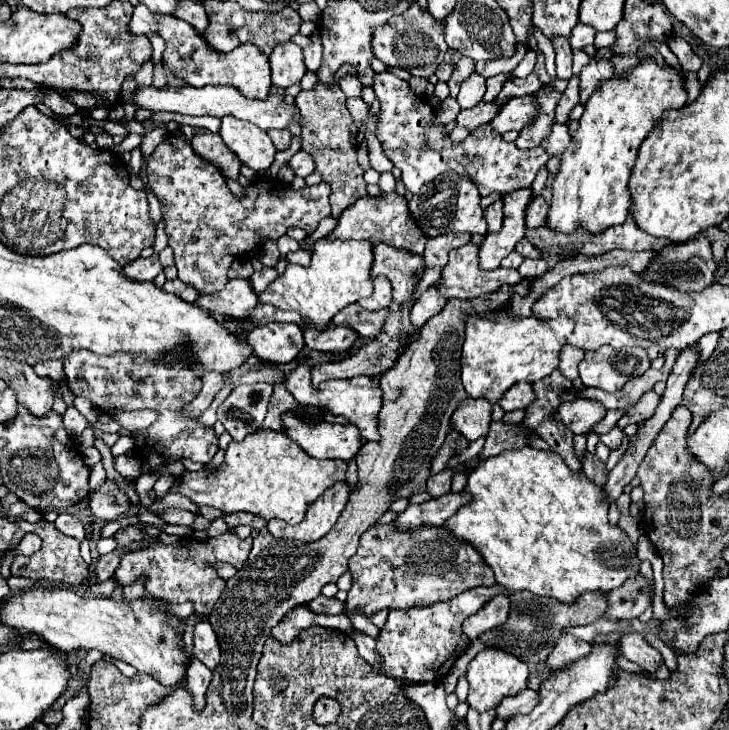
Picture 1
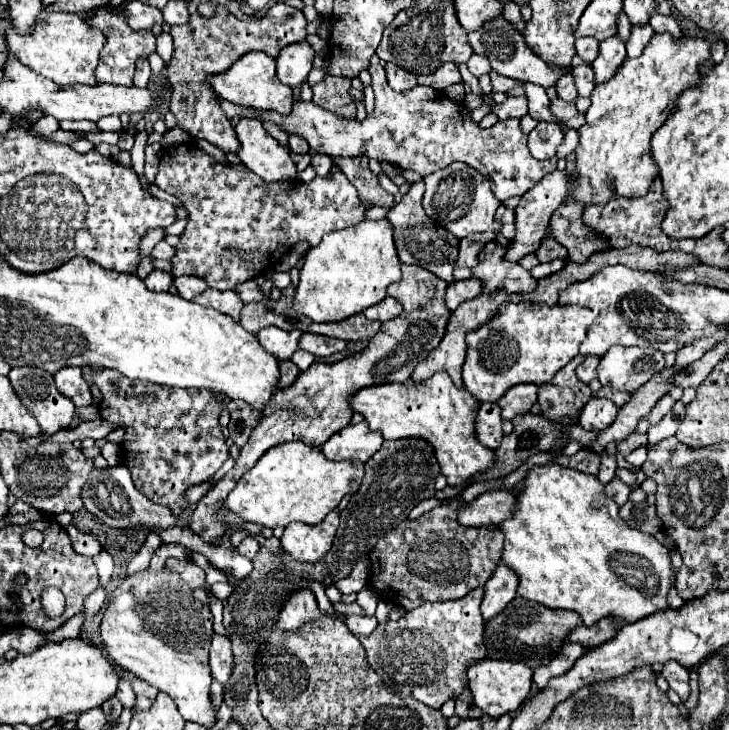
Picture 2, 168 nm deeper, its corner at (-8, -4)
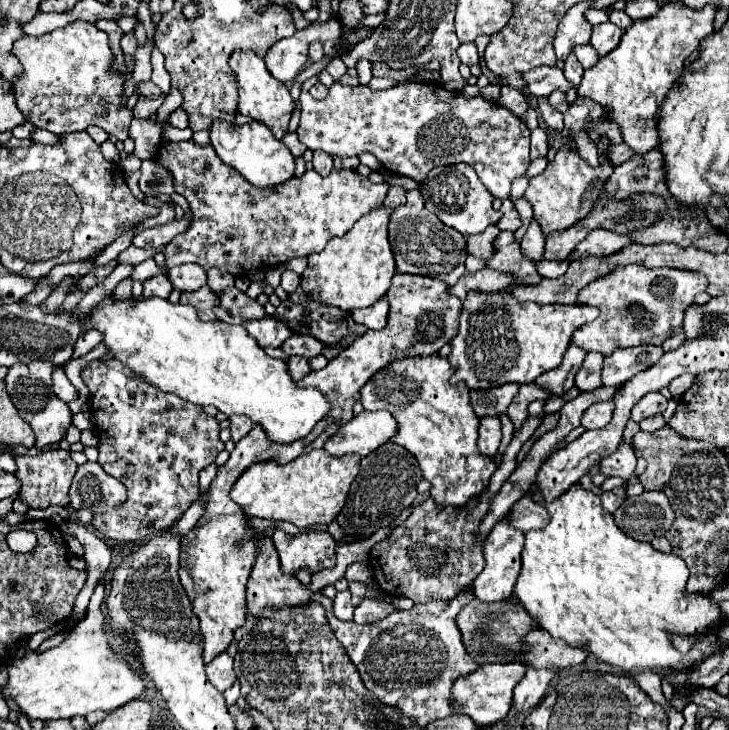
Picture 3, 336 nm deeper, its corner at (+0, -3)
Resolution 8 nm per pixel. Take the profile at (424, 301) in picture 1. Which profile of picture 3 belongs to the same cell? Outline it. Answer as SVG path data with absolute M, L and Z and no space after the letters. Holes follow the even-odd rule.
M482 268L478 272L464 272L462 278L454 286L448 288L448 294L464 300L464 296L468 296L468 292L472 292L472 290L474 292L498 292L498 290L504 290L504 288L516 286L516 284L520 284L520 282L516 282L510 274Z

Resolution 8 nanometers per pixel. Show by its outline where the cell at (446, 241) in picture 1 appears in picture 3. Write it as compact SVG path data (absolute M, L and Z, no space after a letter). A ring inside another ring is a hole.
M488 226L482 234L474 234L474 236L466 236L466 250L468 254L488 260L492 256L492 240L498 236L498 228L496 226Z

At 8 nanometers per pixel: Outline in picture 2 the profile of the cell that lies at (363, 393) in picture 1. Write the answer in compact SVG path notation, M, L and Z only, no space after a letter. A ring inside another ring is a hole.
M446 371L432 375L428 381L404 381L364 387L352 397L352 409L362 413L372 431L382 431L384 439L424 439L432 445L440 463L440 473L448 485L472 485L474 475L486 473L494 463L494 451L486 449L474 431L474 417L480 401L466 389L458 389Z

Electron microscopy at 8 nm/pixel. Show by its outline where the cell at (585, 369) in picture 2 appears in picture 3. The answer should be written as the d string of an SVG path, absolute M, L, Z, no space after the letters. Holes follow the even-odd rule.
M588 352L578 374L576 374L576 386L584 392L584 390L596 390L598 386L602 386L600 382L600 374L602 374L602 362L604 356L598 352Z

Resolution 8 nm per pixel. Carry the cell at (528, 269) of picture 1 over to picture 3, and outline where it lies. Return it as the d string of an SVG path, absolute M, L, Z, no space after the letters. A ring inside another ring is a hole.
M538 260L536 262L536 270L544 278L560 278L560 276L564 276L566 268L568 268L568 264L564 260L562 262L558 262L558 260Z

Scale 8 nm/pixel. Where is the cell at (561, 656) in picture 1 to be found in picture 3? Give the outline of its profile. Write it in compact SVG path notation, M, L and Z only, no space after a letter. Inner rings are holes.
M528 666L526 676L518 682L518 686L514 688L514 708L518 712L526 712L528 708L540 704L540 700L546 696L548 686L554 682L554 678L558 676L558 668L532 668Z

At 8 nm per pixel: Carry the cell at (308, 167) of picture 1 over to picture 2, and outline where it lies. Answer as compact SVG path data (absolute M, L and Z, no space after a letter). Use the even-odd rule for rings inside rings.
M316 153L316 155L312 157L312 167L316 169L316 173L318 173L320 177L326 177L326 175L330 173L330 169L332 169L332 159L330 159L328 155Z

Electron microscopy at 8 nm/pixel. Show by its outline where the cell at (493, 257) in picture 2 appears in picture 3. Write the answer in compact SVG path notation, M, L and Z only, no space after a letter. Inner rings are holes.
M500 232L494 244L494 250L496 252L486 262L486 268L508 272L516 276L516 280L520 280L522 284L540 284L542 276L536 272L534 262L522 256L520 244L514 242L512 232Z

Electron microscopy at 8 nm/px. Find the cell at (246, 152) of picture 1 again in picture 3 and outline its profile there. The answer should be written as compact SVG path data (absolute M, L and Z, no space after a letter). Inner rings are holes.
M254 120L244 126L234 126L234 124L228 126L224 122L214 122L210 138L212 138L212 146L214 146L216 154L228 166L238 170L254 186L260 186L260 188L276 186L294 176L294 156L290 154L286 144L282 140L276 140L274 134L270 132L270 128L264 126L262 122Z

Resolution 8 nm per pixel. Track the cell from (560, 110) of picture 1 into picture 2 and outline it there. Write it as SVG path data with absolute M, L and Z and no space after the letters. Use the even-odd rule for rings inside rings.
M588 63L578 65L578 67L572 69L572 75L574 75L574 83L576 83L576 89L578 89L578 95L580 97L590 97L592 89L594 89L592 65L588 65Z

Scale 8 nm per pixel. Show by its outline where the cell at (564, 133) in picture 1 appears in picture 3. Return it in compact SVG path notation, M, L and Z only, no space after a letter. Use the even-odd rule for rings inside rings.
M536 128L532 130L532 138L530 138L530 158L536 160L536 158L542 158L546 156L548 152L548 146L546 146L546 132L542 128Z

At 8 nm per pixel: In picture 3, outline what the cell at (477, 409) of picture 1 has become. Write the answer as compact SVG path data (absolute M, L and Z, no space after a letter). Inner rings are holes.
M496 416L480 418L480 430L478 430L478 448L484 456L494 456L498 452L502 432L500 432L500 420Z

